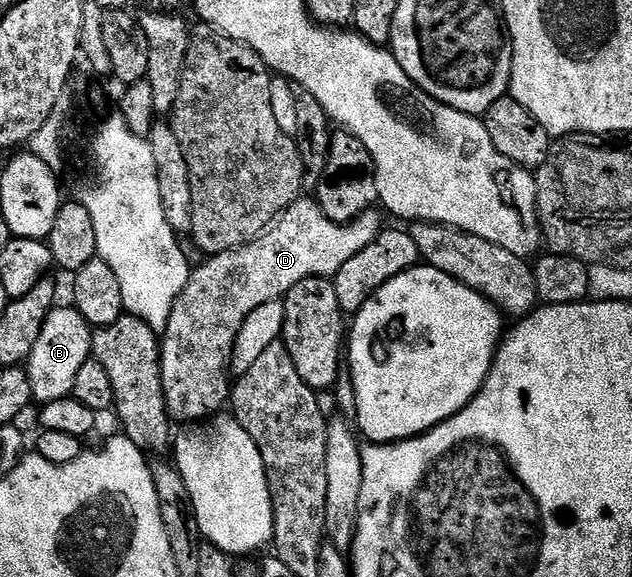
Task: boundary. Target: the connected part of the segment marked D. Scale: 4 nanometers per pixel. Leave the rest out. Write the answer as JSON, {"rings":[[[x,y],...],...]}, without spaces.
{"rings":[[[300,197],[284,214],[276,218],[262,234],[258,234],[252,242],[247,242],[237,250],[210,255],[198,267],[192,269],[187,278],[181,296],[173,304],[173,312],[169,312],[167,326],[161,332],[159,347],[159,367],[163,377],[163,396],[167,405],[167,413],[179,424],[198,424],[228,405],[231,396],[232,379],[229,377],[231,353],[239,335],[239,329],[261,308],[261,304],[278,302],[286,298],[293,284],[301,284],[306,278],[334,279],[341,264],[345,264],[357,252],[363,251],[385,228],[384,215],[372,208],[357,216],[351,222],[334,222],[325,216],[319,203],[310,197]]]}

